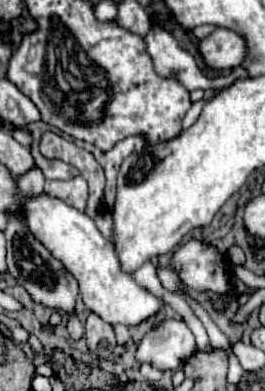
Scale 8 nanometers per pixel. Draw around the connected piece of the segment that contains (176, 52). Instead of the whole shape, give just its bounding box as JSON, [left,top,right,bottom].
[146,17,248,91]

